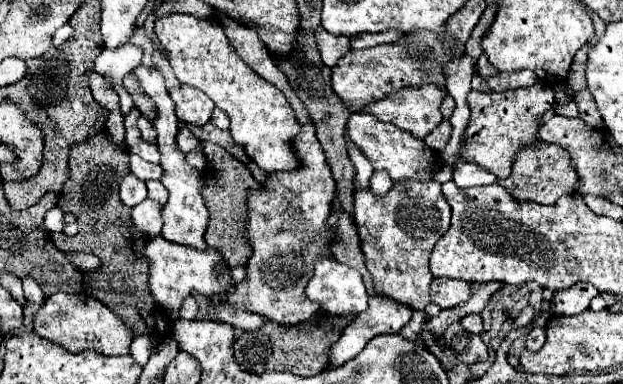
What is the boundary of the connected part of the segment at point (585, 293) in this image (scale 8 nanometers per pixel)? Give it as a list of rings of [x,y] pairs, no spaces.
[[[576,283],[572,287],[568,287],[566,291],[558,291],[554,293],[550,305],[554,313],[560,315],[576,315],[588,309],[590,301],[598,295],[598,289],[592,287],[590,283]]]

